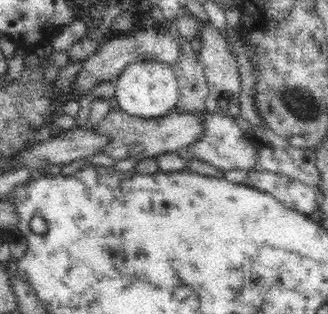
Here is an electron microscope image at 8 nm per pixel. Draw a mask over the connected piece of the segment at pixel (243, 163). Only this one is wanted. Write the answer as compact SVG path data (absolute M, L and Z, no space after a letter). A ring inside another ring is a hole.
M206 109L203 113L204 118L208 119L207 131L194 145L188 147L188 152L196 160L206 162L222 172L232 169L246 169L250 172L258 170L260 151L256 150L255 143L250 140L248 134L238 127L235 119L218 113L209 113Z

